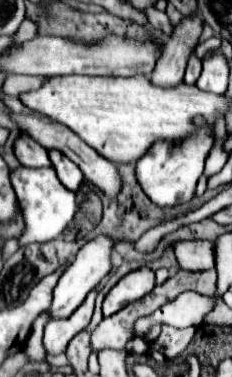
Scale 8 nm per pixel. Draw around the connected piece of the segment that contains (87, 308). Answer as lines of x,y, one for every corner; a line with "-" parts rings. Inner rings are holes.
91,291
87,299
77,307
77,311
69,319
61,319
61,323
47,323
45,325
45,335
43,335
43,347
47,355
61,355
65,353
69,341
81,333
93,315
93,303
95,303
97,293

